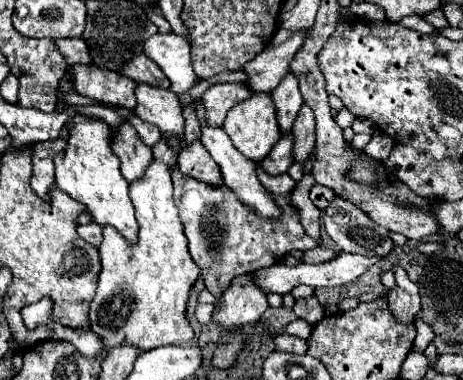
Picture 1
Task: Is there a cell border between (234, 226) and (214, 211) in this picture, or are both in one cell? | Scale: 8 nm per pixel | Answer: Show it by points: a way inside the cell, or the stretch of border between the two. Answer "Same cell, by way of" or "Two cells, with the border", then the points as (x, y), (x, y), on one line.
Same cell, by way of (224, 222)

